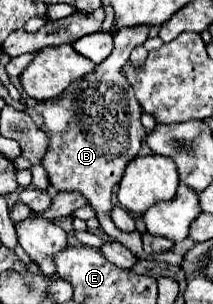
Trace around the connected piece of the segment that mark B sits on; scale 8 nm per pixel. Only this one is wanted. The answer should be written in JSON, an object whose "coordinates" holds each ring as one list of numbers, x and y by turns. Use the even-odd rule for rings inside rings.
{"coordinates":[[141,25,141,29,115,31,113,53,103,63,99,63,93,73,69,85,69,89,65,89,65,93,51,103,51,107,57,107,57,109,69,109,69,119,63,129,51,129,49,125,45,125,43,115,39,111,39,103,37,107,25,109,25,111,31,115,35,125,39,125,39,129,49,133,49,147,43,157,43,167,49,175,51,185,59,191,77,191,77,193,81,191,87,203,95,209,103,233,119,241,121,245,125,245,135,257,179,265,183,259,181,255,175,255,173,251,169,251,169,253,151,257,143,251,141,237,137,233,121,233,109,219,109,213,115,207,111,203,113,187,121,181,125,165,137,157,141,149,141,141,147,135,145,127,141,125,141,105,133,95,133,87,121,75,121,67,129,61,131,49,147,41,149,29,151,29,149,25]]}

